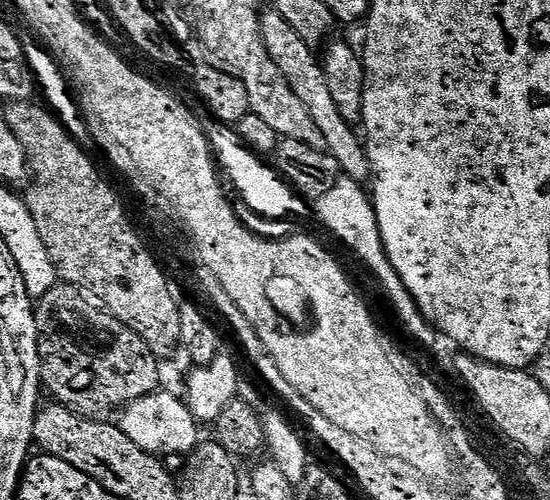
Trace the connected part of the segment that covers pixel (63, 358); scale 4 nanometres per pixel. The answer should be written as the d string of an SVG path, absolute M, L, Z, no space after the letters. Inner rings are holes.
M58 283L42 296L35 306L35 325L38 327L40 383L46 391L49 390L56 403L79 416L108 419L115 410L120 411L133 401L160 391L159 360L150 346L71 284Z

